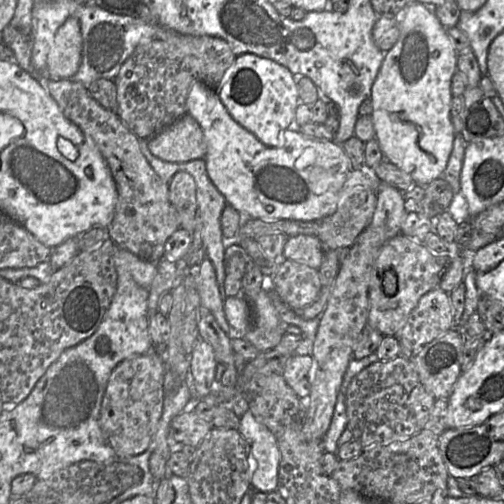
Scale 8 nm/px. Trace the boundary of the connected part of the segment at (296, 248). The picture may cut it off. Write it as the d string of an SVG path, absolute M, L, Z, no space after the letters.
M297 235L288 237L283 256L319 270L325 250L317 236Z

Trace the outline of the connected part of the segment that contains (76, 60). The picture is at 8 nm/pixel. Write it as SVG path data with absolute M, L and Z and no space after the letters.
M69 17L59 27L47 57L48 79L71 79L82 60L83 38L80 22Z

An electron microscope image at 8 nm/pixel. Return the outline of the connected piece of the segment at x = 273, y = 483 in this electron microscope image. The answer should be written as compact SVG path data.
M250 410L240 417L238 431L251 449L252 489L260 492L277 491L280 452L276 436L257 421Z

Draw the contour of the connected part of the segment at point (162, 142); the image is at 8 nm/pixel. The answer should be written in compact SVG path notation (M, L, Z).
M188 114L149 138L147 143L154 156L167 162L204 159L207 152L203 130Z

